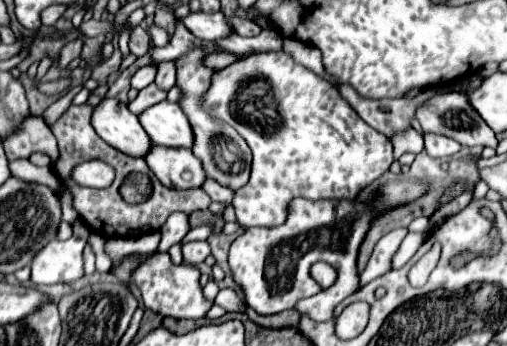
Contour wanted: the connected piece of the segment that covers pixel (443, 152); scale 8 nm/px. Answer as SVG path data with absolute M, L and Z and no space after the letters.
M424 135L424 149L430 157L452 157L460 151L460 145L442 135Z

